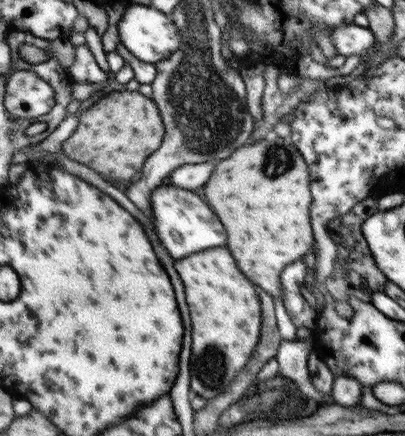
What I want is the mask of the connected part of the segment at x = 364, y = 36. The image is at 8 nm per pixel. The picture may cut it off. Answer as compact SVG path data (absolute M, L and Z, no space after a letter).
M355 23L336 27L330 36L331 42L338 54L352 56L366 52L374 45L375 36L369 27L358 26Z

